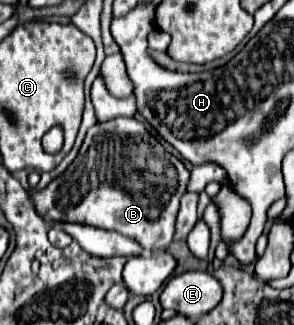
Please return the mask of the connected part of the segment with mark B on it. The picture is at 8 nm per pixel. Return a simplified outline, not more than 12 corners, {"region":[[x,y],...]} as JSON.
{"region":[[134,118],[88,130],[38,216],[166,250],[190,172]]}

